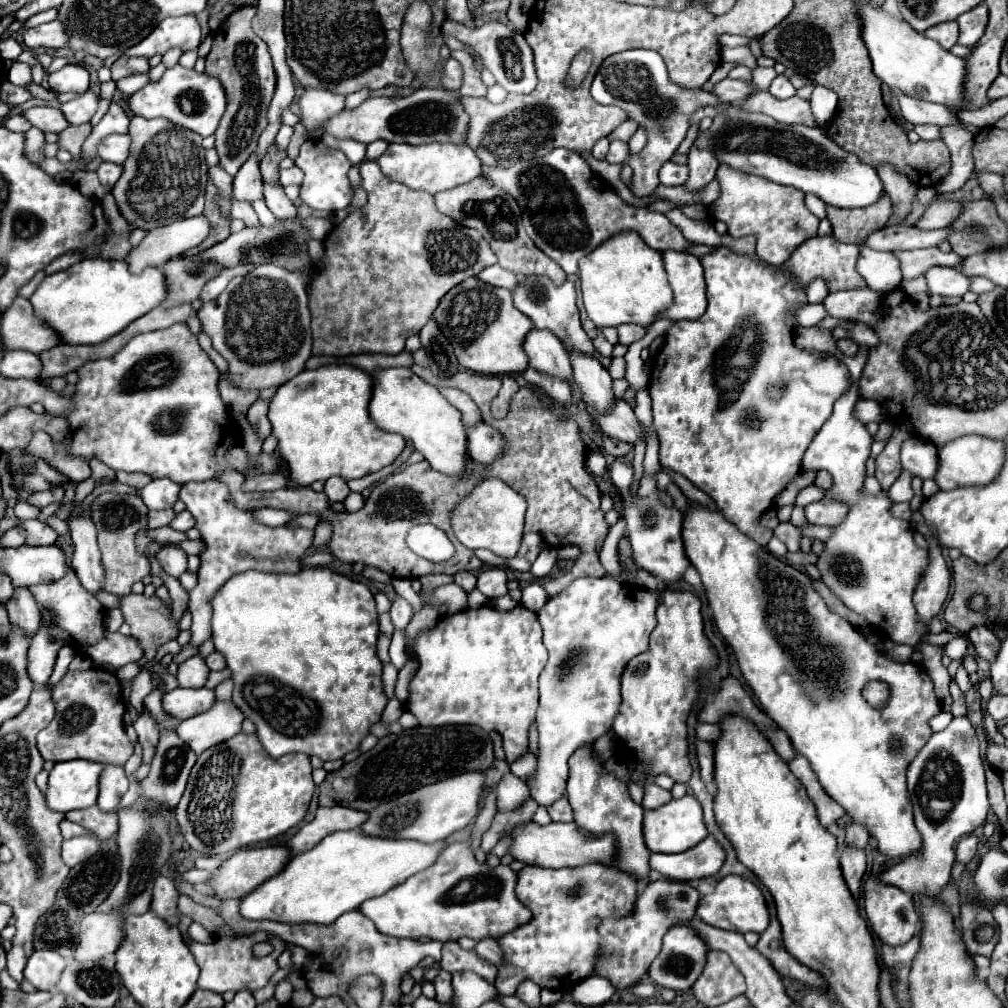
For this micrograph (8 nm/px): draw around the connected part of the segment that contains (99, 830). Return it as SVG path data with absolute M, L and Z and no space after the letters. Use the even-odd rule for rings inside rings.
M98 806L72 810L66 814L70 822L76 822L88 830L92 830L98 840L108 840L112 834L118 832L118 814L116 812L102 812Z

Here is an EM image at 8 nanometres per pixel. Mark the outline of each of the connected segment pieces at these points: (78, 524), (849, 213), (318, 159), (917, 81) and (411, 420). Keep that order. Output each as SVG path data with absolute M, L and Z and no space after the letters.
M78 516L68 520L72 530L72 542L74 542L74 560L72 568L76 576L80 578L82 586L96 594L102 590L104 580L104 568L100 562L100 550L96 544L96 528L90 518Z
M884 192L874 206L866 208L836 208L826 206L826 216L832 224L834 236L846 244L862 244L872 232L884 228L888 224L888 208L890 196Z
M306 142L306 144L302 144L300 154L294 162L296 162L296 166L292 166L288 170L280 170L280 182L284 187L290 186L290 184L300 186L302 183L300 198L304 204L308 204L314 210L324 210L324 212L338 212L350 204L352 186L348 180L348 170L352 164L344 152L328 148L324 142Z
M868 4L860 6L862 10L862 38L866 42L874 74L888 84L898 88L910 98L934 102L946 106L950 112L958 114L966 104L964 80L966 80L966 62L964 58L954 56L948 50L942 50L938 42L932 42L924 34L916 32L908 22L894 20L882 8L872 8Z
M378 368L372 372L372 398L370 398L370 420L384 432L396 432L406 440L412 440L414 448L424 454L430 466L442 474L460 474L466 462L466 426L462 424L462 414L448 404L448 400L436 390L436 386L424 382L412 370L406 368Z

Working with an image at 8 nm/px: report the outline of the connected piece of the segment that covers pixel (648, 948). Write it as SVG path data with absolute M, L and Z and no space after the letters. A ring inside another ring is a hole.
M668 878L648 882L644 888L640 888L640 894L630 914L600 922L598 934L602 942L602 952L590 976L608 978L616 990L632 988L634 984L638 984L640 978L648 972L650 962L654 962L656 954L660 954L664 934L672 926L692 920L696 916L698 900L698 890L688 882L674 882Z

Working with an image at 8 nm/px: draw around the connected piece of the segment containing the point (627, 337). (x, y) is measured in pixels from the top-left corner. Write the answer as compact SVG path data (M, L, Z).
M622 324L622 326L618 326L618 336L620 336L620 342L624 346L630 346L632 342L642 340L646 332L648 332L648 328L638 326L638 324Z

